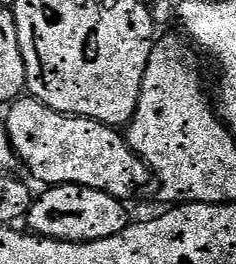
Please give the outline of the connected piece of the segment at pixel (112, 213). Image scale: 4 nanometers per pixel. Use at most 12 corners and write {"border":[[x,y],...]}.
{"border":[[56,184],[35,199],[29,231],[103,240],[129,228],[119,197]]}

